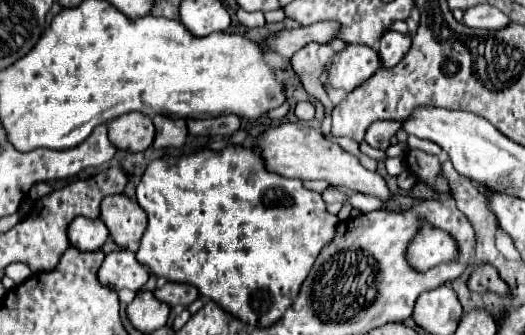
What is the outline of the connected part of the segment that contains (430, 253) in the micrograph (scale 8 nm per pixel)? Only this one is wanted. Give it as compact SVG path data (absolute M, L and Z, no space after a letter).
M423 220L415 238L407 246L407 262L411 262L413 270L427 272L437 264L455 260L457 250L457 242L451 234L433 228L427 220Z

